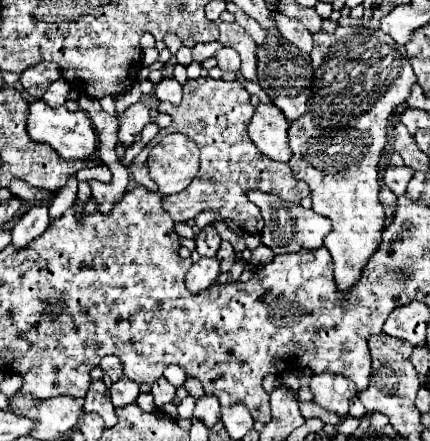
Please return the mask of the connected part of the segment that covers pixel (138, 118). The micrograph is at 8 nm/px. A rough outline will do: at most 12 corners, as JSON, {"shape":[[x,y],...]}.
{"shape":[[148,106],[118,114],[118,142],[130,148],[148,122]]}

